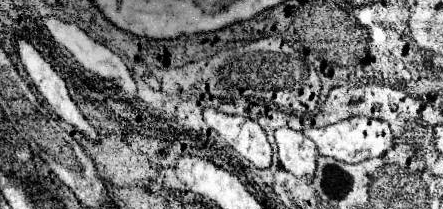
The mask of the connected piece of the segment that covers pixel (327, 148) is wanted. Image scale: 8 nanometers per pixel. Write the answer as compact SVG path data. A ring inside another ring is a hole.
M353 116L349 120L343 120L325 128L305 128L303 134L317 144L317 150L321 156L331 156L335 160L349 162L349 164L357 164L369 158L383 156L391 146L395 146L395 136L389 124L383 120L365 118L365 116Z

